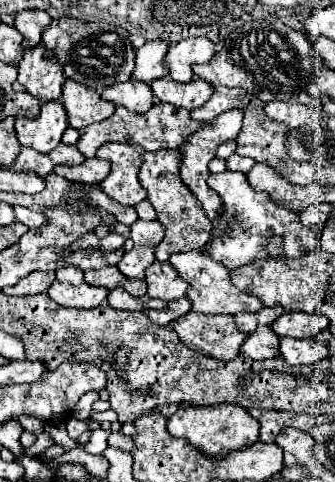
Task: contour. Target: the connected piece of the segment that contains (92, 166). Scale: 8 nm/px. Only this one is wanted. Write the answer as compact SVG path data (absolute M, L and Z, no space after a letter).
M93 157L93 159L85 159L85 163L77 165L77 167L59 165L57 169L53 169L53 173L61 175L73 183L101 183L109 175L109 167L111 167L109 161Z

